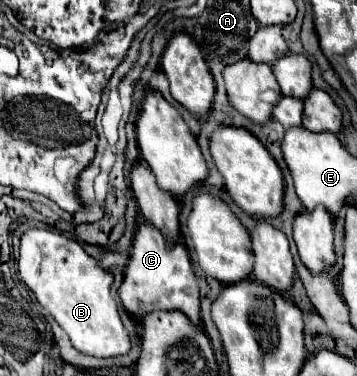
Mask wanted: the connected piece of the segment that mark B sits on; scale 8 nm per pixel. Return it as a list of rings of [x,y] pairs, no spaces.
[[[29,229],[21,237],[19,277],[35,293],[41,307],[69,335],[77,351],[103,359],[129,353],[129,331],[123,327],[117,303],[111,297],[113,275],[101,269],[77,241],[55,231]]]

